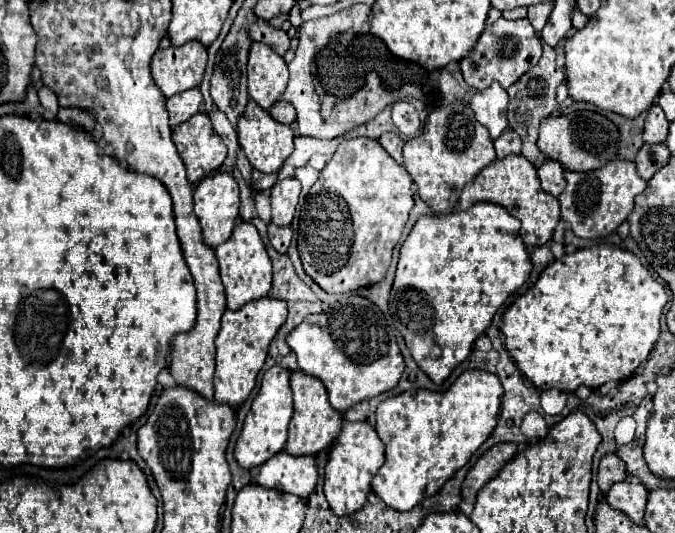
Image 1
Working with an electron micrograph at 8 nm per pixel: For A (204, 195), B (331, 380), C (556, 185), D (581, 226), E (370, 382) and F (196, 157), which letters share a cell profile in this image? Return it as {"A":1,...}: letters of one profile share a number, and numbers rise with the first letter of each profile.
{"A":1,"B":2,"C":3,"D":4,"E":2,"F":5}

